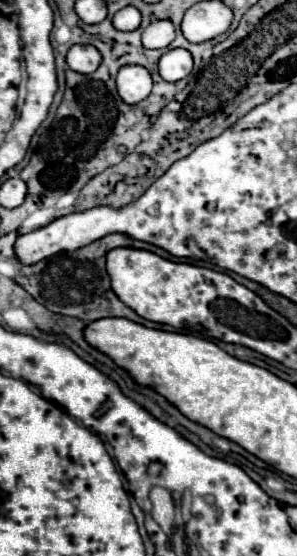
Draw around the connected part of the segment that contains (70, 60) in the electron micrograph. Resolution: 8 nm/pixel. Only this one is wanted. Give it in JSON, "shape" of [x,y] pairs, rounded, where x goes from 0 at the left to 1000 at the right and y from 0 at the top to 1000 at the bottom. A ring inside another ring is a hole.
{"shape":[[[253,79],[232,86],[226,94],[226,115],[239,126],[273,129],[273,133],[306,133],[333,122],[340,115],[340,97],[320,83],[279,83],[279,79]]]}

